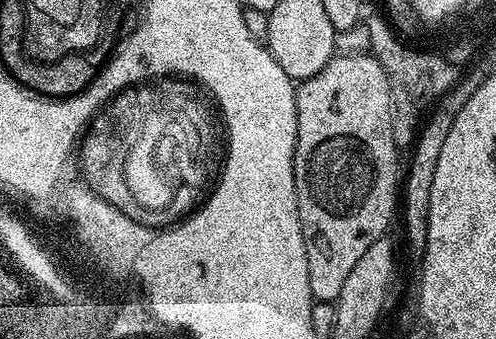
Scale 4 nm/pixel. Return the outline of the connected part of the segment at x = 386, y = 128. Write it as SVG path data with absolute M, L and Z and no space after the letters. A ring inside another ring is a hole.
M350 52L333 55L332 60L321 72L314 74L308 80L299 81L296 88L296 121L298 134L296 135L296 149L294 150L294 186L299 198L298 214L302 222L302 234L306 242L306 262L310 274L310 290L313 297L320 302L335 302L338 294L342 294L342 282L354 270L358 258L374 246L376 240L385 235L384 232L392 224L392 215L398 212L398 189L402 184L402 160L400 164L401 149L397 148L392 133L392 85L388 83L388 75L376 61L375 56L363 52Z

